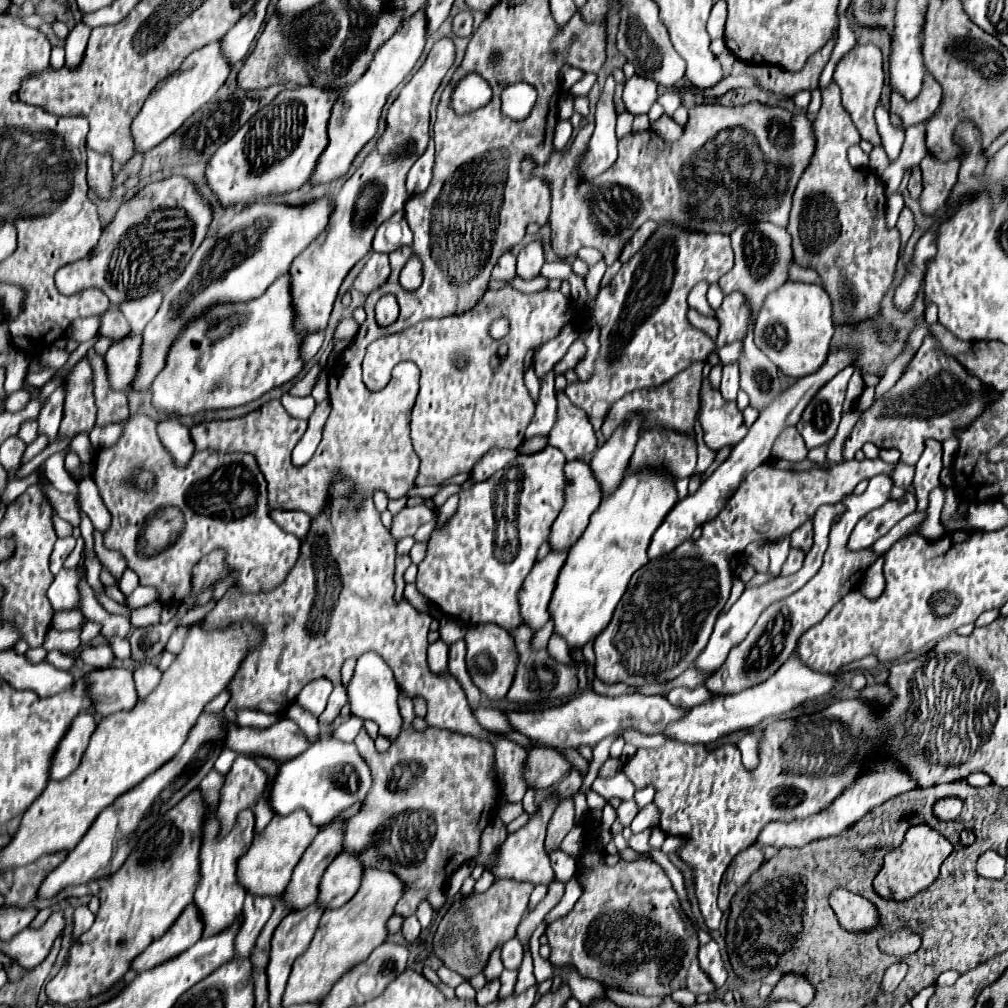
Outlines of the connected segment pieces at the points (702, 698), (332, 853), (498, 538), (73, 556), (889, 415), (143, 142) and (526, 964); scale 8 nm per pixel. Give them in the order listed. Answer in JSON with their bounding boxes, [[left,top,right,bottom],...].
[[669,685,711,707],[283,817,345,909],[417,445,563,631],[63,537,84,569],[845,333,999,465],[131,41,231,153],[514,952,536,994]]

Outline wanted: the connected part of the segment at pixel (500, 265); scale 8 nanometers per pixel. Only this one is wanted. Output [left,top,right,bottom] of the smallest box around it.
[491,251,515,283]

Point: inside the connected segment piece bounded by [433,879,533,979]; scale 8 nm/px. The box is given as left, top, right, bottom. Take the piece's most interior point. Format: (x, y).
(476, 924)

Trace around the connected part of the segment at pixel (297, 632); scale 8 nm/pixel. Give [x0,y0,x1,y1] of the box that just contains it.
[203,477,529,803]

